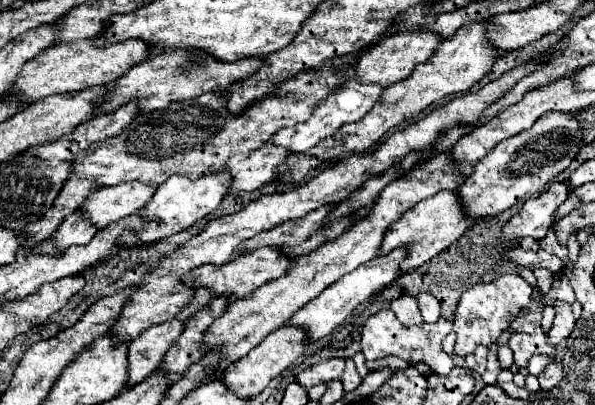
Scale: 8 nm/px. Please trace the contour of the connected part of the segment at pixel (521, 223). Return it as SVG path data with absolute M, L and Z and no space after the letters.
M551 183L547 191L543 191L539 197L527 199L521 213L517 213L503 233L503 245L509 245L511 241L533 237L543 239L549 233L549 227L555 221L555 209L565 203L569 197L569 185L567 183Z

